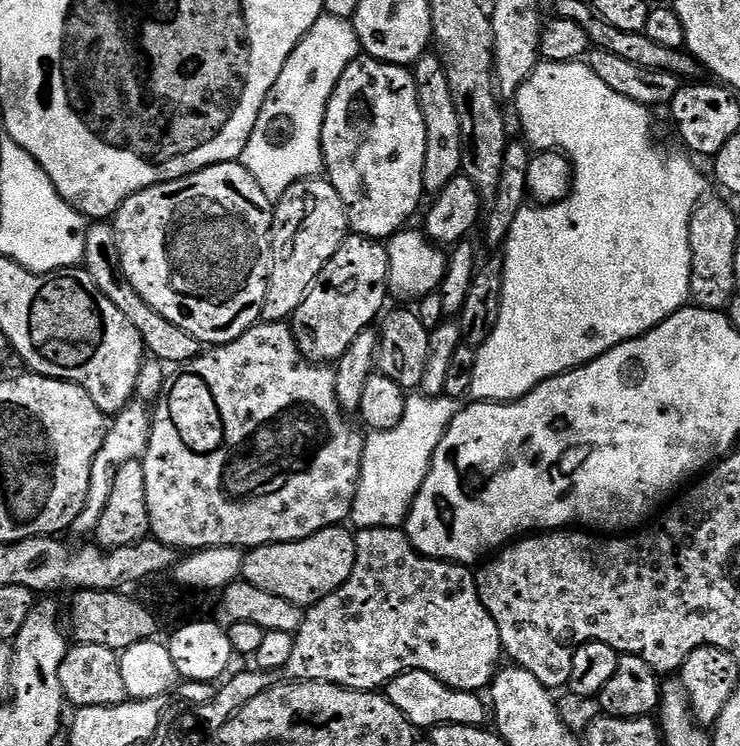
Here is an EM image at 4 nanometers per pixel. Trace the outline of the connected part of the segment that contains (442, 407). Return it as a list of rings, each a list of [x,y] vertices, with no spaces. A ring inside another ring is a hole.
[[[423,394],[408,396],[402,422],[394,430],[369,431],[364,438],[364,453],[360,467],[360,481],[350,517],[351,523],[361,528],[400,528],[407,521],[418,490],[432,465],[438,442],[454,422],[458,411],[457,401],[449,396],[430,397]]]

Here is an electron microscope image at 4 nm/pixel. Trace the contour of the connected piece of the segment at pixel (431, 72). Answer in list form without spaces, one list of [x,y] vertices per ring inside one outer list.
[[[425,54],[417,60],[411,69],[414,86],[418,90],[418,110],[422,110],[422,118],[426,122],[426,166],[422,166],[422,182],[425,193],[441,192],[455,176],[461,175],[462,166],[462,126],[458,126],[458,110],[454,110],[454,94],[450,94],[450,82],[446,79],[446,70],[440,57],[435,54]]]

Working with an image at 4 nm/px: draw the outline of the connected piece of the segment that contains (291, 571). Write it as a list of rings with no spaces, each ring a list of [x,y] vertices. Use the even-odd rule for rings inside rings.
[[[344,526],[324,528],[305,540],[295,540],[289,544],[263,544],[261,548],[245,551],[243,583],[258,586],[258,590],[266,590],[266,594],[278,594],[278,598],[286,598],[286,602],[294,602],[301,606],[317,604],[319,600],[342,587],[346,578],[350,578],[350,570],[354,570],[356,538],[346,529]]]

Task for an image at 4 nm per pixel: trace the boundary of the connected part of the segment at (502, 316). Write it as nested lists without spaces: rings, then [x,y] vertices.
[[[586,62],[571,64],[537,63],[530,78],[516,91],[514,97],[516,112],[520,115],[520,124],[524,127],[523,139],[537,153],[557,151],[563,153],[572,164],[572,191],[557,204],[525,206],[514,218],[514,226],[510,226],[507,244],[503,245],[504,285],[502,286],[502,310],[498,314],[498,326],[486,338],[481,348],[476,349],[474,362],[474,382],[470,386],[468,396],[476,402],[511,402],[520,400],[531,388],[537,388],[544,380],[560,376],[572,368],[580,368],[606,354],[614,346],[627,340],[646,334],[654,326],[658,326],[668,316],[672,316],[679,308],[685,307],[690,300],[690,282],[692,281],[692,251],[690,250],[690,218],[701,200],[705,199],[704,176],[687,160],[689,157],[671,156],[663,152],[652,141],[652,120],[649,109],[630,98],[622,98],[622,94],[614,94],[598,74]]]

